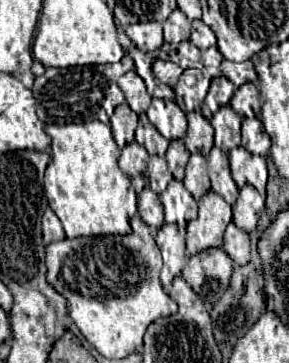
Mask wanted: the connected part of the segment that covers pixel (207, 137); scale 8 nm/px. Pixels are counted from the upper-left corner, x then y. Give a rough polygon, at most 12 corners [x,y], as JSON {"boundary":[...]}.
{"boundary":[[187,113],[185,147],[209,155],[213,127],[201,113]]}

